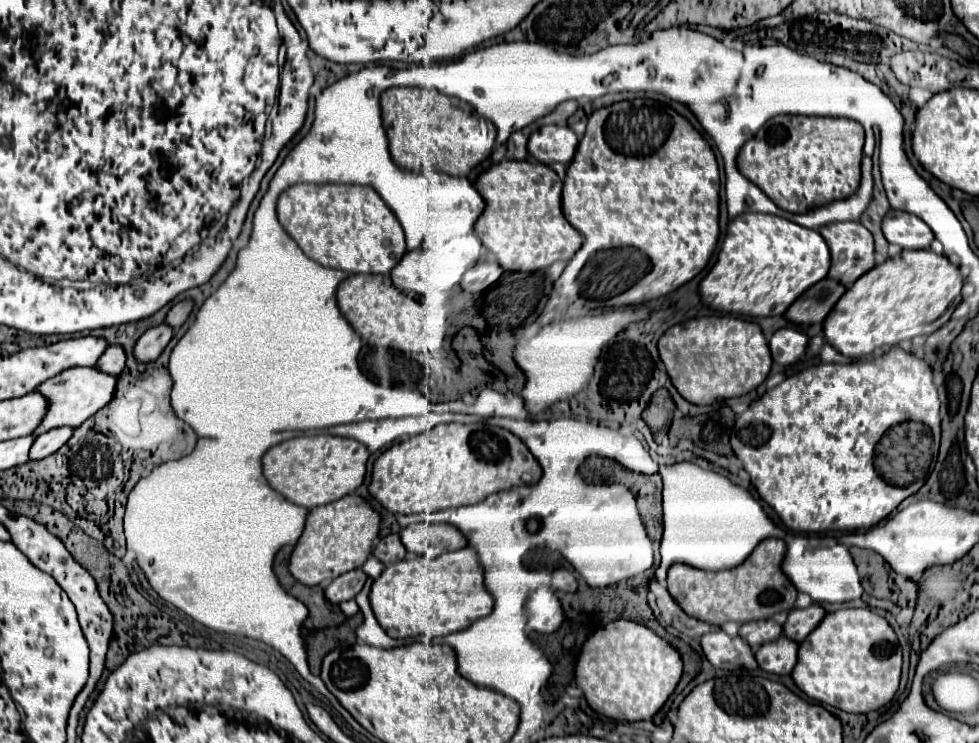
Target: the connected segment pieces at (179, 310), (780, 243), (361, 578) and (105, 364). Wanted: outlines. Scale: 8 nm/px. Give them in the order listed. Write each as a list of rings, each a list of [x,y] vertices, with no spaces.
[[[179,301],[179,303],[175,303],[175,305],[169,309],[169,313],[167,313],[167,317],[165,317],[165,323],[167,323],[169,327],[175,327],[175,329],[181,327],[181,325],[185,323],[185,319],[189,317],[191,307],[193,307],[191,301]]]
[[[743,213],[729,221],[727,235],[717,253],[717,261],[699,283],[699,297],[703,305],[719,313],[739,313],[751,317],[783,315],[783,309],[787,309],[787,305],[791,305],[791,301],[795,301],[795,297],[799,297],[803,289],[809,289],[811,285],[815,285],[815,281],[827,277],[829,265],[831,257],[827,245],[817,231],[799,227],[777,215]]]
[[[353,569],[347,571],[343,575],[339,575],[337,579],[333,579],[325,589],[323,595],[329,603],[339,605],[341,601],[349,601],[355,597],[355,593],[359,593],[359,589],[365,585],[367,575],[361,569]]]
[[[111,345],[103,351],[99,361],[95,363],[95,369],[107,375],[119,375],[125,365],[125,351],[119,345]]]

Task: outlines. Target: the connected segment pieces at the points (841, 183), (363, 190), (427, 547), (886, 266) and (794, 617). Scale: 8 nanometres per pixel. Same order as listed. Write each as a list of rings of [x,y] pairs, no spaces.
[[[775,115],[739,151],[739,171],[777,207],[805,213],[845,199],[859,187],[865,133],[853,119]]]
[[[293,185],[277,199],[277,219],[301,251],[323,267],[387,275],[405,253],[405,235],[399,221],[371,187]]]
[[[415,523],[401,531],[401,543],[407,551],[431,557],[435,551],[455,551],[467,545],[465,537],[451,525],[433,525],[433,523]]]
[[[901,251],[895,257],[889,257],[881,265],[875,265],[867,273],[863,273],[855,285],[847,287],[841,299],[835,303],[827,319],[823,321],[823,335],[829,345],[833,345],[845,357],[869,355],[879,347],[893,347],[903,339],[913,339],[917,335],[929,335],[939,329],[941,315],[961,301],[963,277],[959,269],[947,261],[947,257],[937,255],[933,251]]]
[[[811,603],[805,609],[791,609],[785,625],[783,625],[783,633],[801,643],[813,629],[815,625],[819,625],[819,621],[825,617],[825,609],[819,603]]]

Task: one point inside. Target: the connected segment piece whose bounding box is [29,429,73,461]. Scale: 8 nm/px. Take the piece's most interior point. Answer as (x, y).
(44, 445)

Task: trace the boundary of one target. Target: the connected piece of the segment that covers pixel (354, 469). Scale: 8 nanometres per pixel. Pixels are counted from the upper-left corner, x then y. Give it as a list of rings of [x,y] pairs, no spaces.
[[[303,435],[271,447],[263,455],[261,465],[263,475],[267,477],[267,483],[273,491],[281,493],[295,505],[313,509],[353,493],[365,479],[367,459],[369,451],[359,441],[333,435]]]

